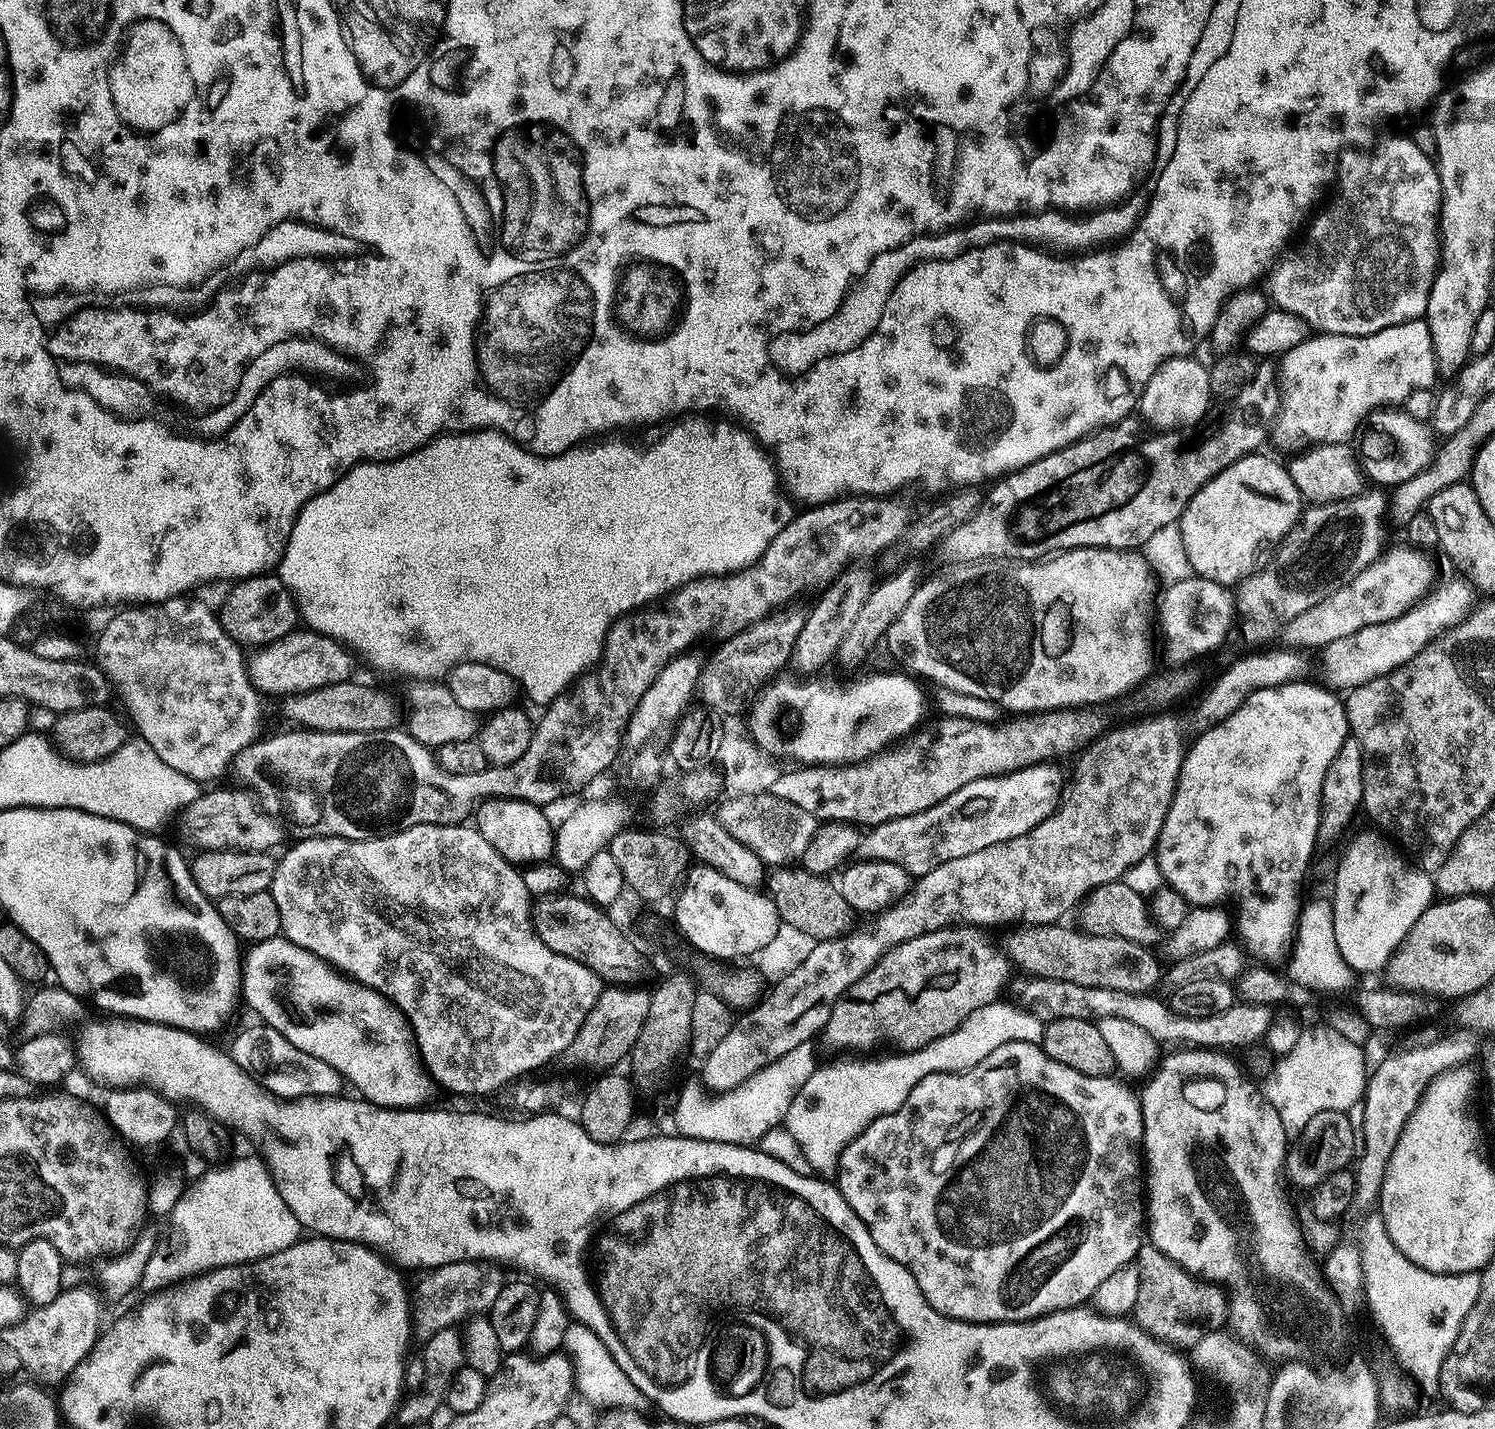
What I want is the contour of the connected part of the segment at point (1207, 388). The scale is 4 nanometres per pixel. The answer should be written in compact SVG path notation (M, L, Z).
M1175 356L1162 362L1162 366L1154 370L1150 382L1144 384L1138 397L1138 412L1153 429L1171 430L1199 424L1213 407L1214 393L1208 368L1191 360L1190 356Z

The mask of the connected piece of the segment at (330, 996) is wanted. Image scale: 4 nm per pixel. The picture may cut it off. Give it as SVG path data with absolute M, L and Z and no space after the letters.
M283 938L261 940L253 943L249 948L252 949L249 952L247 949L242 956L242 971L239 973L239 991L242 993L243 1003L245 1000L260 1015L257 1017L264 1024L278 1031L279 1034L282 1034L282 1037L286 1038L287 1042L298 1047L303 1053L310 1054L311 1057L320 1058L328 1066L332 1066L349 1085L352 1083L360 1091L357 1093L363 1099L368 1100L371 1104L377 1104L380 1108L420 1108L421 1106L427 1105L424 1103L432 1096L434 1081L423 1070L423 1065L418 1061L418 1054L411 1029L408 1027L408 1020L380 992L375 992L372 988L365 988L364 985L353 982L349 977L337 972L335 968L325 963L324 960L319 960L318 957L294 946Z

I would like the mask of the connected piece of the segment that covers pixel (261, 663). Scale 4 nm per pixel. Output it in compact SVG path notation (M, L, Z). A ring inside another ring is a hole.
M297 630L274 642L257 647L247 661L248 677L256 691L267 696L283 698L298 692L318 690L322 686L334 686L352 680L353 653L334 638L321 632Z

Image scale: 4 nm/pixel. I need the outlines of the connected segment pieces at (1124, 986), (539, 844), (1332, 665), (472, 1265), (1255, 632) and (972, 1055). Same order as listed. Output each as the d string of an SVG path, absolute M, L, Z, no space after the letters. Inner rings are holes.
M1063 923L1022 926L1006 944L1008 957L1036 980L1074 982L1074 986L1090 986L1102 990L1151 993L1162 980L1162 968L1156 961L1156 952L1141 944L1126 942L1117 936L1095 936L1075 927L1063 928Z
M494 798L482 800L474 808L474 826L508 860L518 866L539 864L547 861L553 855L556 847L554 824L548 821L548 816L539 804L531 804L525 800L510 798Z
M1467 578L1444 580L1435 585L1428 595L1423 596L1406 614L1390 622L1358 629L1346 638L1337 638L1322 650L1326 668L1330 674L1327 683L1333 689L1351 690L1379 676L1390 674L1398 666L1410 662L1432 640L1437 640L1448 629L1460 624L1472 615L1477 607L1477 589Z
M463 1260L447 1264L441 1268L434 1268L423 1273L420 1285L414 1288L414 1301L412 1303L412 1320L414 1323L414 1332L417 1337L427 1338L438 1334L438 1330L447 1328L456 1328L478 1316L487 1313L494 1306L494 1298L502 1294L506 1283L504 1277L505 1269L496 1262L481 1262L478 1260Z
M1365 490L1359 492L1354 498L1346 498L1345 500L1335 500L1329 504L1312 504L1305 507L1300 513L1300 517L1296 519L1296 525L1294 525L1288 533L1286 533L1281 539L1280 543L1275 545L1274 551L1276 552L1272 556L1272 561L1268 565L1265 563L1263 566L1257 567L1256 571L1251 576L1244 577L1240 581L1238 587L1234 592L1234 616L1238 621L1238 628L1240 624L1240 636L1246 643L1252 644L1248 646L1264 646L1272 640L1281 635L1290 622L1294 622L1294 618L1298 618L1299 615L1306 614L1306 610L1310 610L1312 606L1318 606L1320 602L1326 598L1330 598L1330 594L1334 594L1340 588L1351 582L1354 578L1358 578L1358 574L1362 574L1364 570L1370 567L1382 553L1385 551L1386 543L1384 544L1384 519L1389 519L1389 497L1383 496L1380 492L1371 492L1371 490Z
M1004 1003L987 1004L982 1006L982 1010L974 1010L974 1014L970 1014L970 1018L962 1021L953 1032L926 1046L915 1048L913 1052L900 1050L895 1053L897 1056L848 1054L845 1055L848 1056L845 1060L832 1060L829 1064L821 1063L816 1067L806 1084L793 1098L782 1123L802 1148L802 1153L813 1166L814 1172L816 1174L835 1173L840 1162L840 1155L846 1145L854 1138L858 1138L858 1134L862 1134L862 1130L866 1130L870 1122L874 1122L880 1116L897 1112L902 1102L906 1102L910 1090L914 1090L914 1086L918 1086L922 1078L935 1072L968 1072L974 1066L981 1064L983 1060L988 1059L988 1056L994 1054L994 1050L998 1050L998 1046L1003 1044L1012 1042L1039 1044L1044 1037L1045 1021L1035 1011L1027 1012L1024 1008L1015 1008L1012 1004Z

